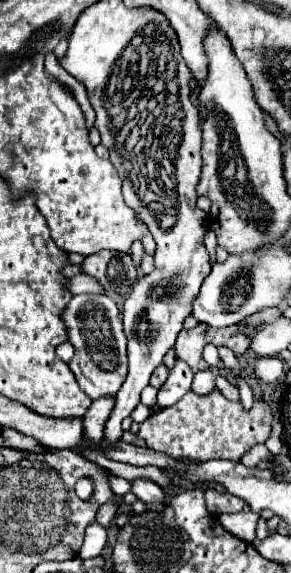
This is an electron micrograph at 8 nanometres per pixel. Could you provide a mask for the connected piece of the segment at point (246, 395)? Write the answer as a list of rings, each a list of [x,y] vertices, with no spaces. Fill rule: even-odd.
[[[239,379],[239,393],[241,393],[241,405],[245,411],[249,411],[253,407],[253,391],[251,387],[247,387],[245,379]]]

